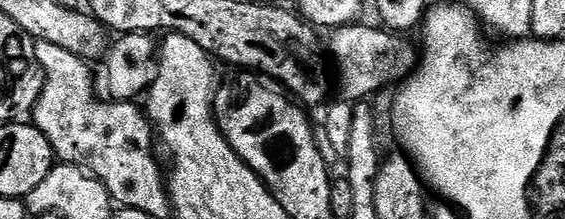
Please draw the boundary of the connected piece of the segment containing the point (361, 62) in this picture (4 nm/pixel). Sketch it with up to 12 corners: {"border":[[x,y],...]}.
{"border":[[355,23],[329,34],[338,81],[362,103],[416,69],[405,36]]}

